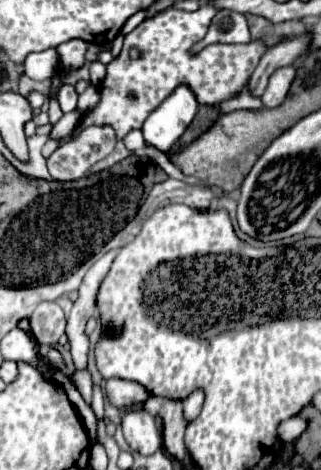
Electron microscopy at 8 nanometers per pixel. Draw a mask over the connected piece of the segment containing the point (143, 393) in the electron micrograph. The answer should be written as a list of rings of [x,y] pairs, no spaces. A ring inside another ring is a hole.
[[[111,378],[105,384],[105,392],[109,402],[115,408],[127,408],[139,402],[145,402],[149,398],[149,392],[137,384],[137,382],[129,382],[129,380],[121,380],[121,378]]]

